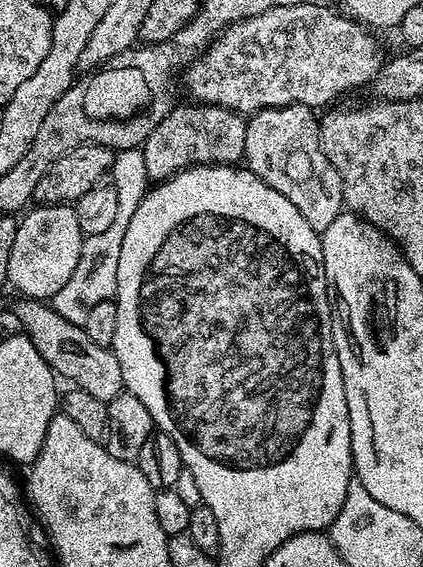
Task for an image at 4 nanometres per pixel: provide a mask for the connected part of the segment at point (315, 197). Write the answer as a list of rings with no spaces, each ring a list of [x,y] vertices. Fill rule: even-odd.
[[[305,104],[285,108],[267,108],[247,117],[246,150],[243,163],[266,186],[278,190],[282,198],[290,198],[313,230],[323,233],[346,205],[338,170],[326,158],[320,143],[320,121],[317,113]]]

